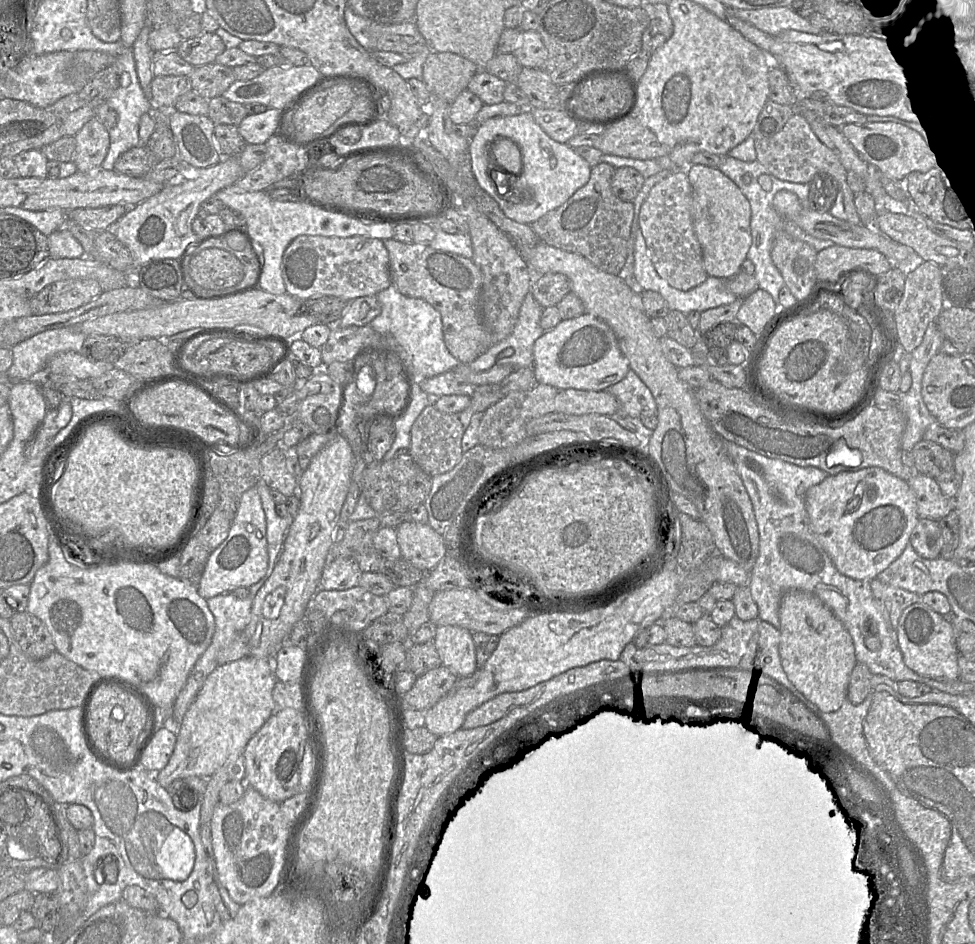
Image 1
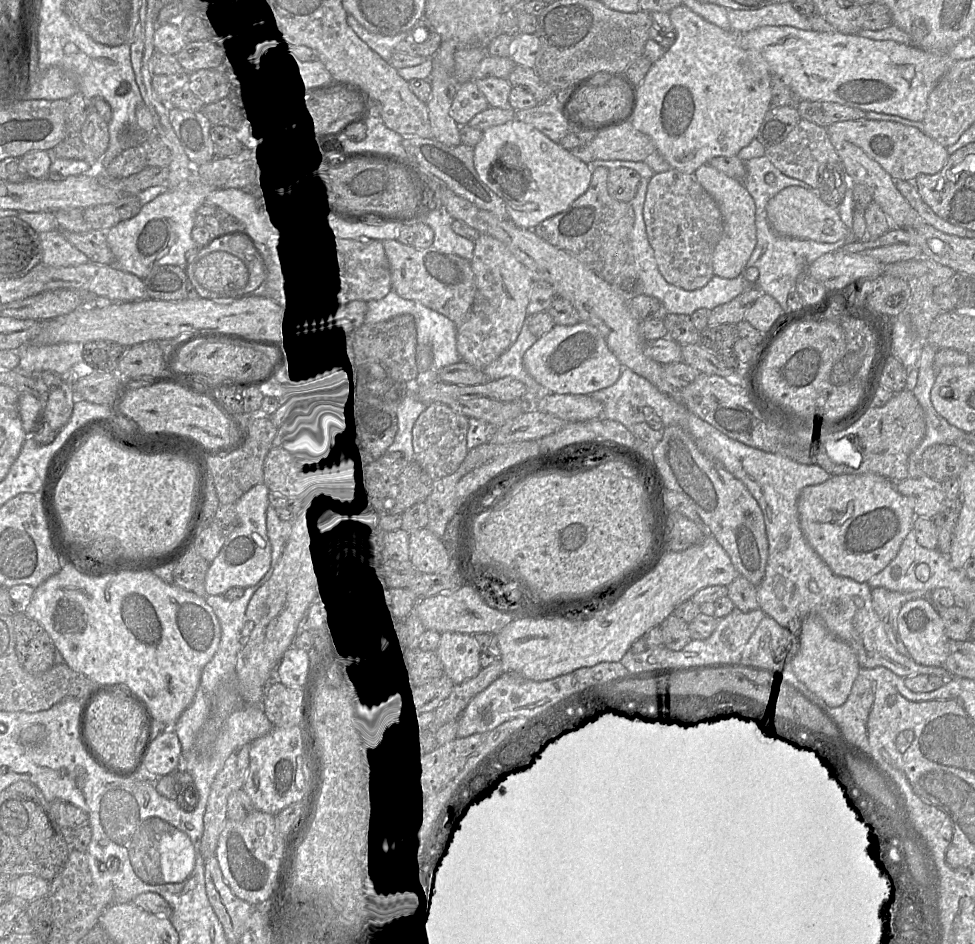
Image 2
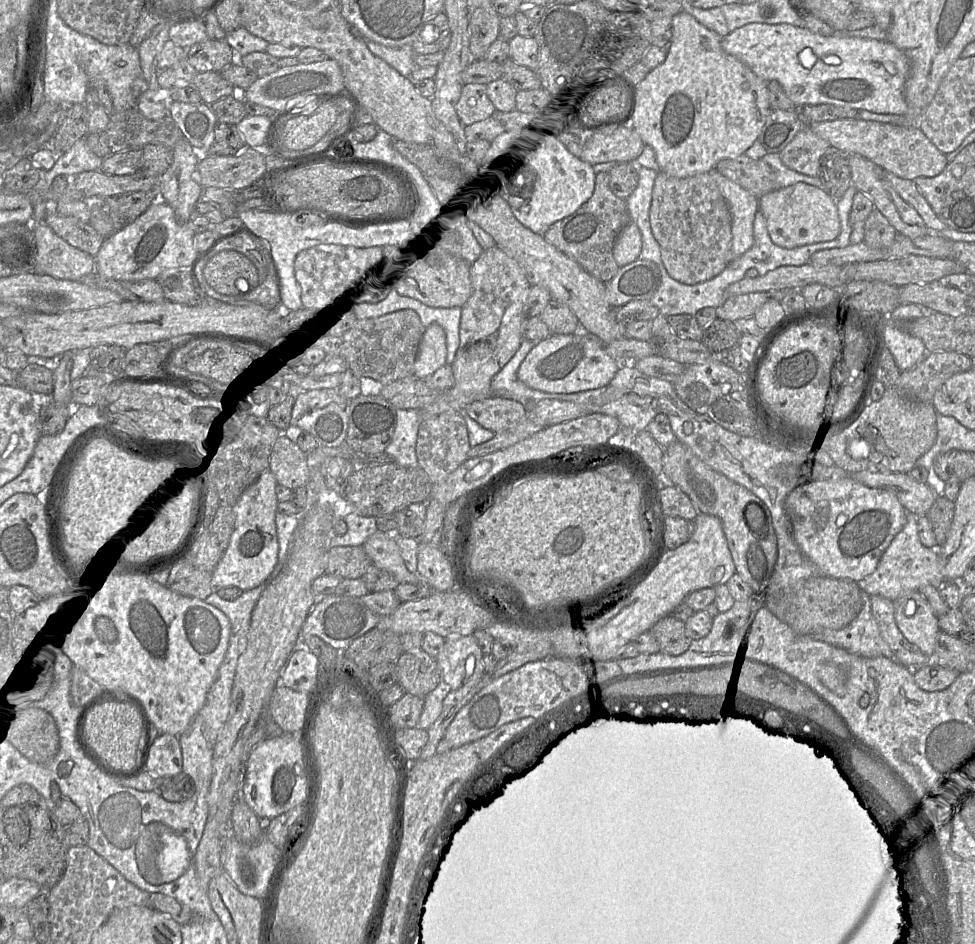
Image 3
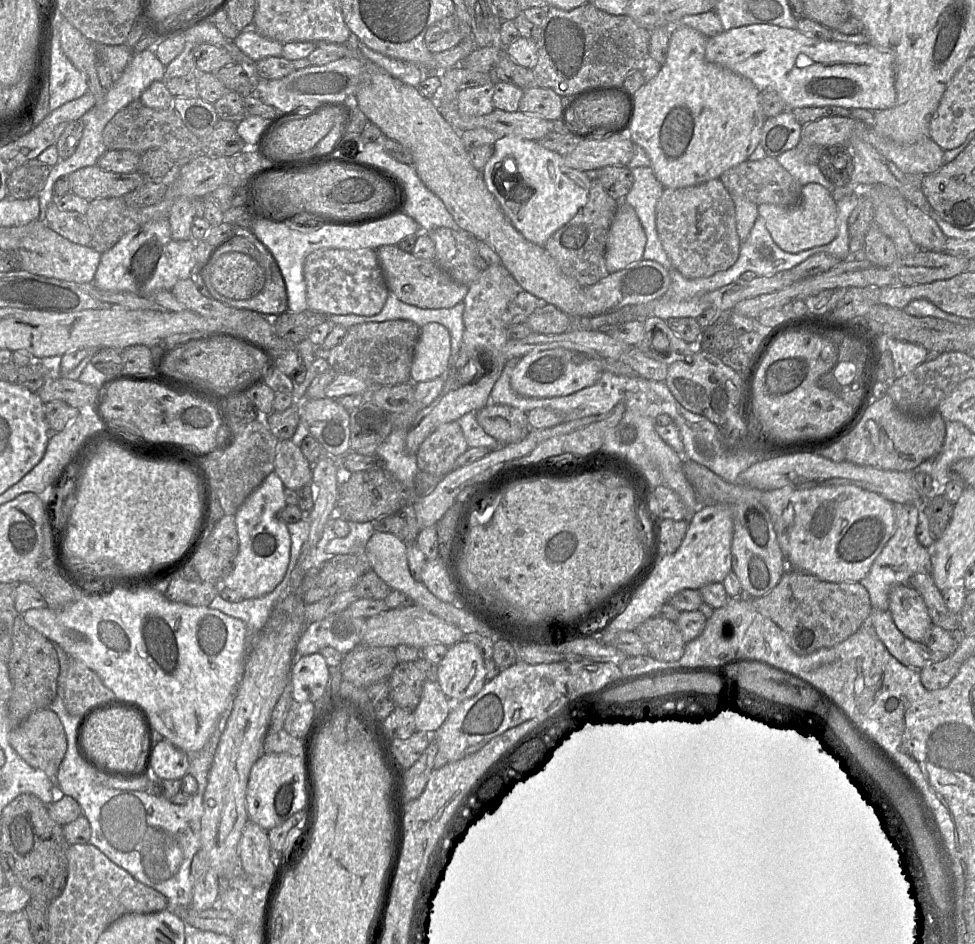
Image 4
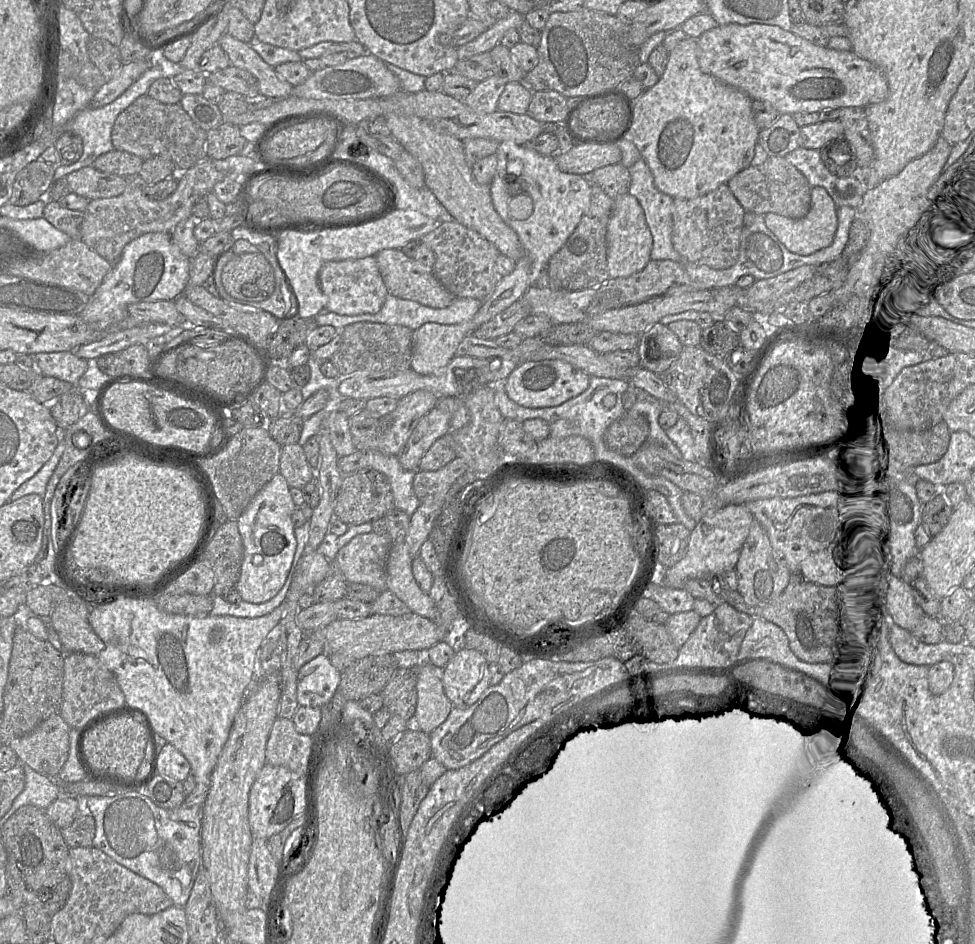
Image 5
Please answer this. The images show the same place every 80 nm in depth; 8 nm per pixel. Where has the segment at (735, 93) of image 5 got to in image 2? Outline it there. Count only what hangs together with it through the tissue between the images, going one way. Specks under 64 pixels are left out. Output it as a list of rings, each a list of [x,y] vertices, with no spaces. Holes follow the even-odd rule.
[[[684,4],[675,7],[669,12],[670,20],[676,31],[676,39],[666,50],[665,54],[652,63],[644,80],[637,89],[637,105],[631,123],[633,126],[648,135],[654,142],[657,152],[670,164],[672,169],[684,173],[695,173],[702,165],[717,156],[737,156],[739,151],[748,146],[757,137],[760,126],[772,106],[771,73],[763,58],[756,52],[742,48],[739,45],[739,35],[726,31],[708,22]]]

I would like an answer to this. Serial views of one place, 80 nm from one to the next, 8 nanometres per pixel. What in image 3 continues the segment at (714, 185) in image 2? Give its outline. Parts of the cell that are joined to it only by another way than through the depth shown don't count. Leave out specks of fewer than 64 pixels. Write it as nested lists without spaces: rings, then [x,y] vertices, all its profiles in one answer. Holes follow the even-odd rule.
[[[716,169],[708,172],[725,198],[732,216],[732,261],[747,252],[754,243],[754,219],[759,199]]]

